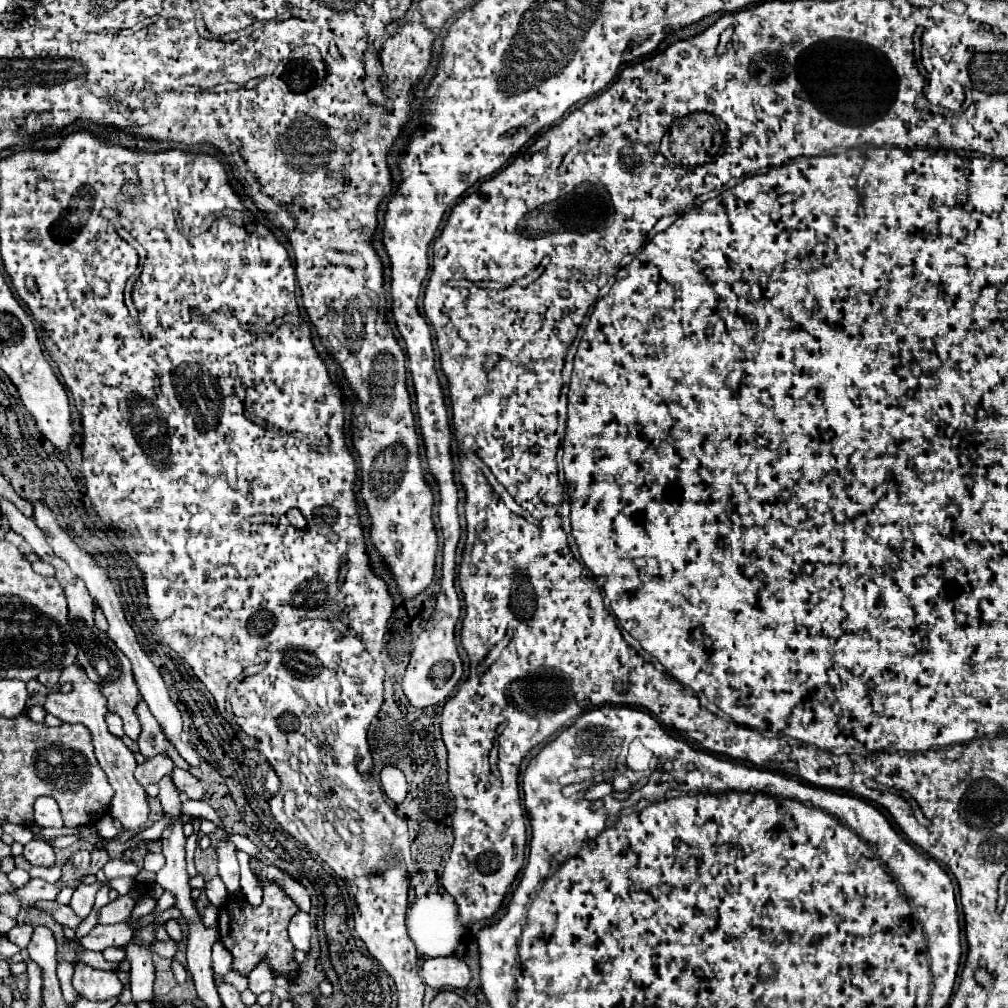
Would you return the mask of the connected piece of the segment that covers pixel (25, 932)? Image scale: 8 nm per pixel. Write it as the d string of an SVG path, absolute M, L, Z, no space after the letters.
M17 924L15 928L11 928L7 932L7 938L13 944L17 944L19 948L25 948L29 944L29 940L31 940L31 934L33 934L33 926L31 924Z

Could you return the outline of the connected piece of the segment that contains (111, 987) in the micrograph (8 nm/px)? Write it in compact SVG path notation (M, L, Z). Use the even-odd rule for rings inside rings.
M75 964L73 988L87 1000L107 1000L111 996L119 996L123 990L115 972L95 970L87 964Z

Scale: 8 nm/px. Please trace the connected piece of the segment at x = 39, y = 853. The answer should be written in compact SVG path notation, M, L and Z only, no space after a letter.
M33 840L33 842L25 844L23 856L33 866L45 866L45 868L55 866L55 852L53 852L53 848L49 844L45 844L45 842L39 842L39 840Z

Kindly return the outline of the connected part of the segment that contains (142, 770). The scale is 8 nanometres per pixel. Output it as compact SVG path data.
M157 754L153 758L147 758L143 764L137 766L135 770L135 778L141 786L149 786L159 782L165 774L169 774L173 770L173 760L165 758L163 754Z

